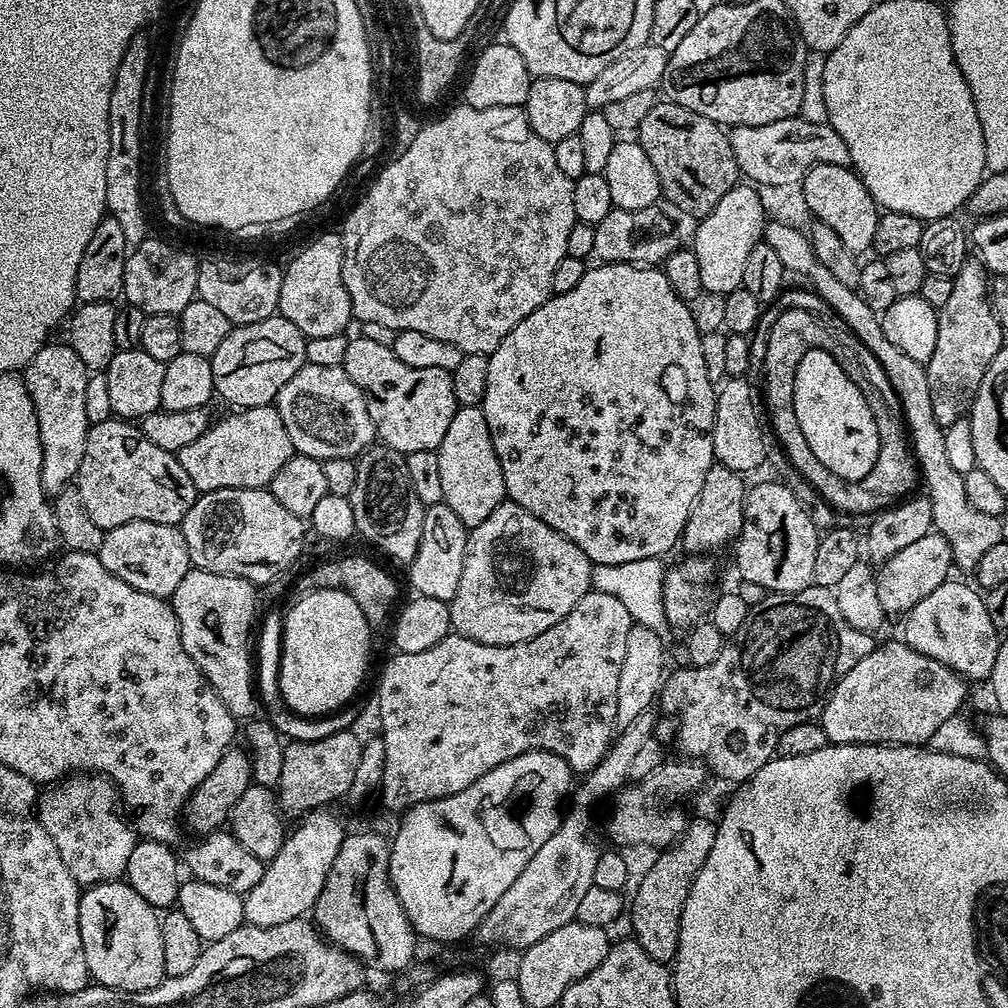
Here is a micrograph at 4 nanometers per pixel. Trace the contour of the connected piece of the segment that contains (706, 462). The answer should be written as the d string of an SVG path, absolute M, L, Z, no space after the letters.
M600 262L595 266L597 268L589 267L585 271L582 282L578 282L578 286L574 286L574 290L566 290L566 294L553 294L549 296L545 304L538 306L538 310L534 310L534 314L522 318L522 322L518 322L518 326L514 326L514 330L510 330L510 334L506 334L506 338L502 338L499 346L488 356L490 375L486 377L486 394L484 395L482 407L486 414L486 422L490 426L494 450L498 454L498 462L502 466L502 478L504 479L504 490L507 499L511 503L530 510L530 514L534 514L534 518L542 518L542 522L546 522L546 526L550 526L554 530L558 530L566 538L570 538L570 542L574 542L578 546L578 550L582 550L582 554L586 554L586 558L591 560L593 565L621 564L622 562L633 564L638 562L638 558L667 557L667 552L675 544L677 547L681 543L684 527L690 518L694 502L702 490L702 482L706 482L706 474L712 469L714 463L712 431L714 430L714 418L716 417L717 389L714 387L713 380L706 374L706 358L702 358L701 335L698 326L694 326L691 307L675 293L674 286L667 280L667 274L659 267L641 266L639 264L606 264Z

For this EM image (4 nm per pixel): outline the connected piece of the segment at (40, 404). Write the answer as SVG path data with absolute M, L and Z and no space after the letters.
M66 342L45 344L22 370L23 382L38 414L38 434L42 438L44 451L44 490L52 498L75 481L78 466L82 466L82 450L86 450L86 434L90 427L86 418L86 382L89 375L82 358L78 358L78 354L74 354L74 350Z

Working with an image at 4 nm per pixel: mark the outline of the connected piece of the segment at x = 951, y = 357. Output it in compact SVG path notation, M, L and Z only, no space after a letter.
M967 257L952 282L952 293L937 313L938 339L934 352L925 364L934 418L943 428L963 419L971 411L972 400L990 362L1004 346L1004 329L993 312L985 263L979 257Z

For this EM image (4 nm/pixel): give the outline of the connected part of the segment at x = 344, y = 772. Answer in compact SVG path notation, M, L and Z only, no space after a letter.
M347 730L312 741L293 740L283 745L278 803L285 813L307 814L318 808L328 808L335 800L349 795L362 757L361 737Z

